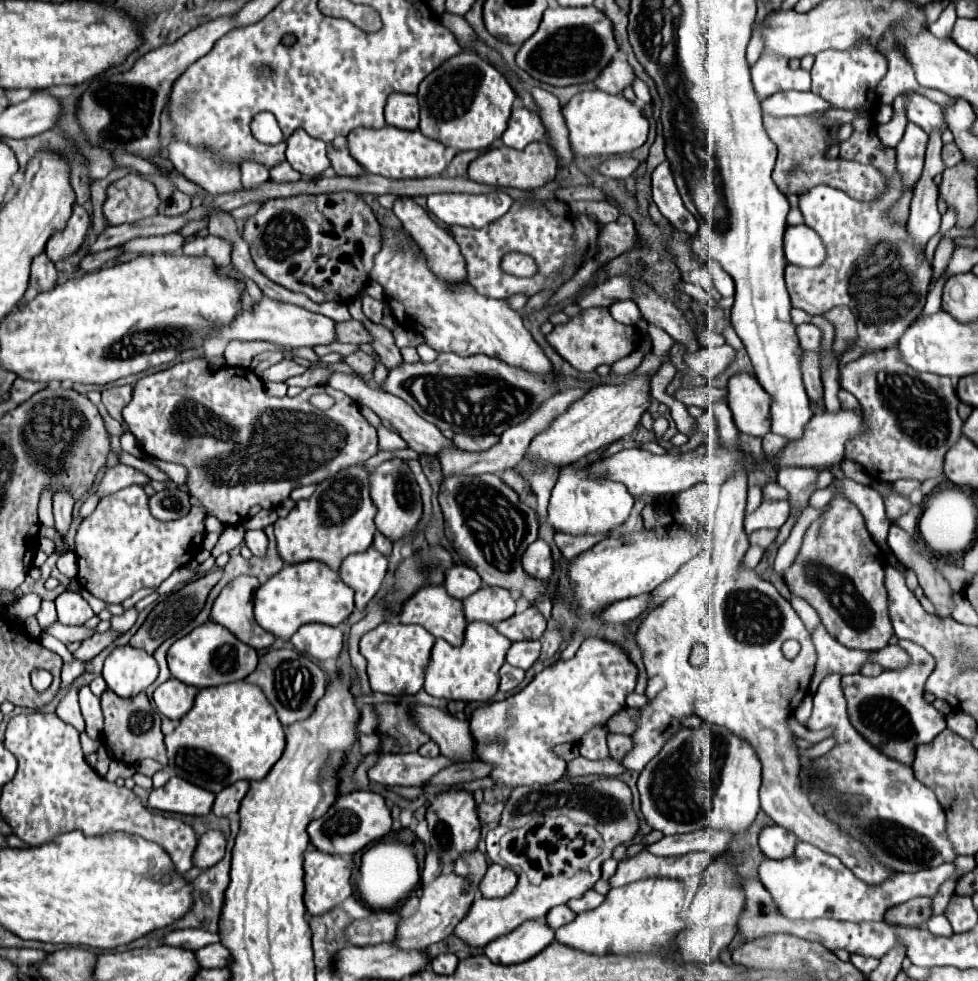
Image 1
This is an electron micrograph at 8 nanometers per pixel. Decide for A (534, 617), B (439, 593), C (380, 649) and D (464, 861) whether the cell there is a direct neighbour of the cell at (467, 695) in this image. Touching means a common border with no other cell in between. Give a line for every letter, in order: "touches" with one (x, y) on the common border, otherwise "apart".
A: touches (502, 634)
B: touches (451, 643)
C: touches (428, 663)
D: apart

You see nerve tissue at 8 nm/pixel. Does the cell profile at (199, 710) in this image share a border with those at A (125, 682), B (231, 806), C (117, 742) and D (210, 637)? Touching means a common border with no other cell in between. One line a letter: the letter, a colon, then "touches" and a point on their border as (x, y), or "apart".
A: apart
B: touches (233, 783)
C: touches (166, 751)
D: touches (221, 684)

